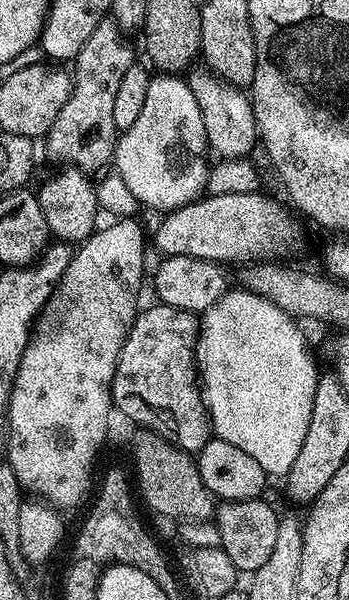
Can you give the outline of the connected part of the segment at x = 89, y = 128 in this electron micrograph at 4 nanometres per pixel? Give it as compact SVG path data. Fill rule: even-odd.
M108 18L100 22L93 34L89 34L89 42L85 42L76 54L71 96L65 106L61 106L61 114L57 114L45 137L47 152L53 159L64 160L64 165L74 166L88 174L94 173L94 168L103 168L106 164L108 167L112 163L117 139L113 97L117 95L125 70L129 70L129 66L137 60L126 40L114 20Z

